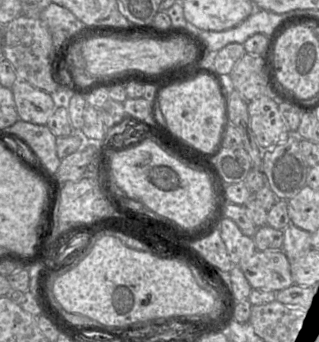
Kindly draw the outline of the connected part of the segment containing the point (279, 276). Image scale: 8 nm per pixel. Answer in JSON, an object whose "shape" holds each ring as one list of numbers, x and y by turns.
{"shape":[[282,249,256,250,247,261,236,266,240,267,252,289,277,292,294,284,290,273,289,260]]}

